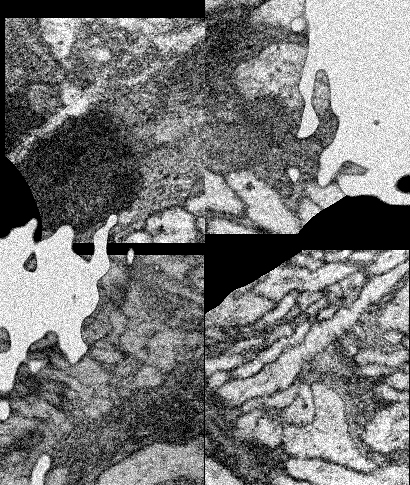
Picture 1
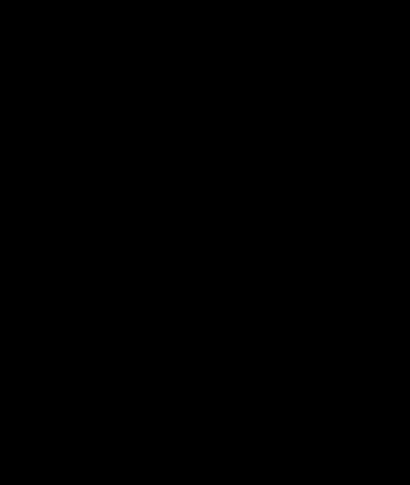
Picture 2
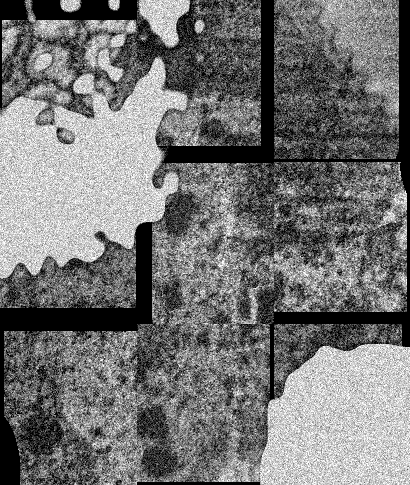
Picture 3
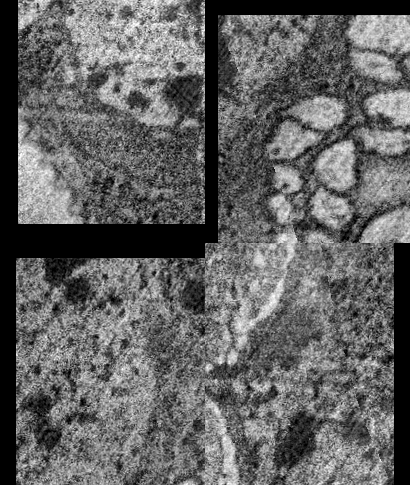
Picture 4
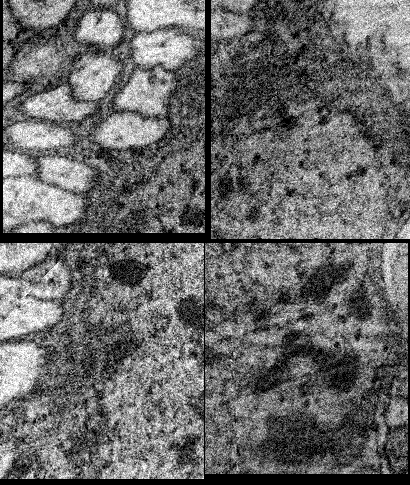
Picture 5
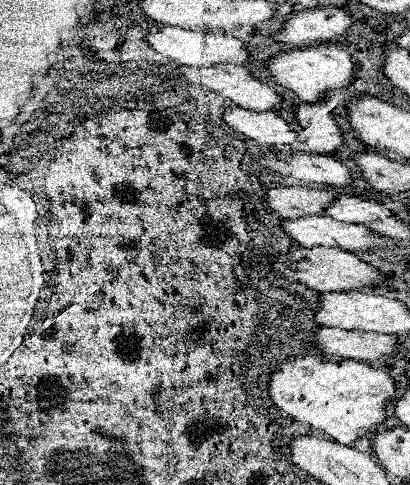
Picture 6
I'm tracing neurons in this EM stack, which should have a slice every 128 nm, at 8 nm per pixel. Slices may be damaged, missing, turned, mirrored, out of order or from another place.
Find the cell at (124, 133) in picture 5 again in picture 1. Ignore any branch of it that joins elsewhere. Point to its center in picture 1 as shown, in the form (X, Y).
(265, 208)

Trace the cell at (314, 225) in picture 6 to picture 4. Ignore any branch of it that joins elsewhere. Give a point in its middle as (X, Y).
(384, 25)

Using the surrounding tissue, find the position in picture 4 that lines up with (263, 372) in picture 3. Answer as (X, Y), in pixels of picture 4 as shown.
(345, 332)

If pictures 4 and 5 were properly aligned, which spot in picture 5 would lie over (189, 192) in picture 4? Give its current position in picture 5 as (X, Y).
(234, 54)

